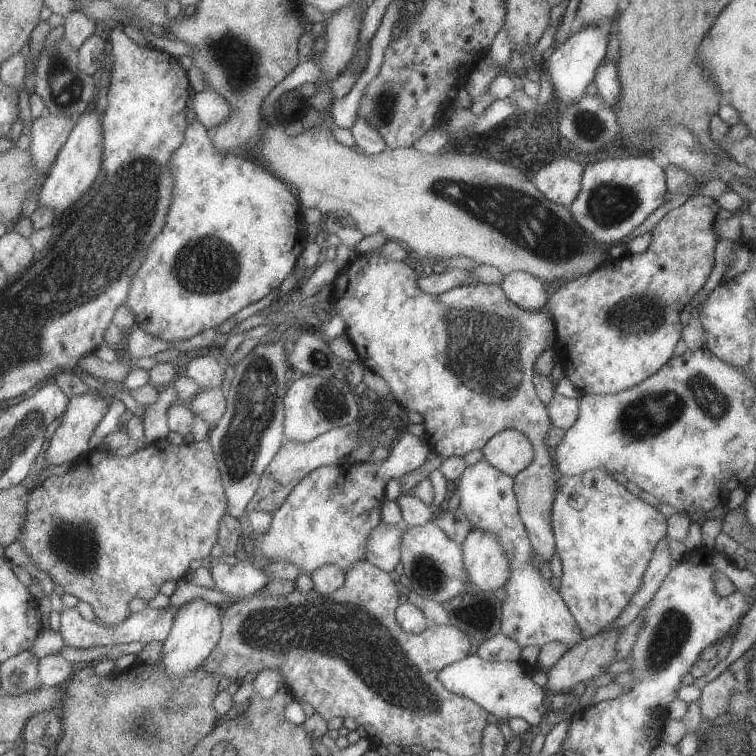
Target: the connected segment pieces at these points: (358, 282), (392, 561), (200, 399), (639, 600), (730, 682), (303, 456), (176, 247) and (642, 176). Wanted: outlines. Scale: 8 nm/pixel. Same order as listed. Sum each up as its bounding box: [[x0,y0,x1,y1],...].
[[330,248,556,565],[365,522,402,572],[188,388,227,427],[610,536,671,626],[699,670,738,721],[249,421,359,513],[125,112,309,342],[568,156,667,246]]

